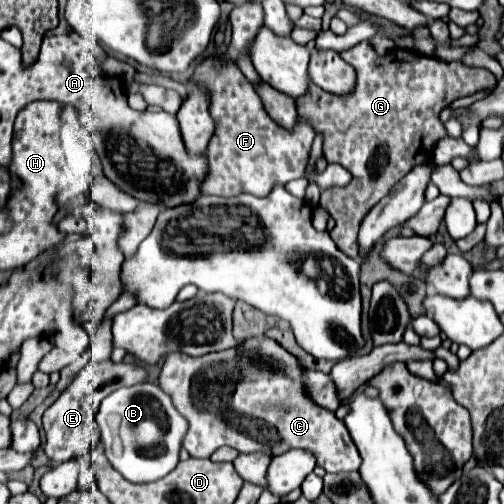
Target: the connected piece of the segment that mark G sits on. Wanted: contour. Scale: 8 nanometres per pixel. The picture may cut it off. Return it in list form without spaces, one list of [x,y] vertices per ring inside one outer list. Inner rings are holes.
[[[359,42],[357,46],[341,52],[343,60],[349,62],[357,72],[357,88],[349,96],[337,96],[327,94],[325,90],[317,88],[315,84],[309,84],[309,96],[303,96],[301,100],[295,100],[297,112],[303,118],[309,118],[315,132],[323,132],[323,154],[327,162],[337,162],[343,168],[347,168],[353,176],[353,180],[343,188],[327,188],[321,192],[321,206],[333,216],[335,228],[331,230],[333,242],[337,242],[337,248],[341,248],[347,256],[357,258],[359,256],[359,244],[357,244],[357,232],[359,224],[365,218],[365,214],[389,194],[389,190],[417,164],[427,164],[431,160],[431,148],[437,144],[437,140],[445,138],[443,124],[439,122],[439,112],[453,102],[455,98],[475,94],[479,90],[493,90],[497,86],[497,78],[485,70],[485,68],[471,68],[459,62],[441,62],[433,56],[421,56],[419,52],[413,54],[413,50],[401,50],[393,48],[385,56],[379,56],[367,42]]]

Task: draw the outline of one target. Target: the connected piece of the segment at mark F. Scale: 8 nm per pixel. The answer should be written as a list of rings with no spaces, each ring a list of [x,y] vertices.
[[[223,54],[203,58],[189,82],[209,88],[209,112],[215,120],[215,134],[205,152],[209,176],[205,176],[205,184],[201,184],[203,194],[237,196],[249,192],[253,196],[267,196],[273,186],[287,184],[305,174],[315,138],[309,120],[297,116],[297,128],[293,128],[293,132],[275,124],[265,112],[253,85],[235,64],[225,64]]]

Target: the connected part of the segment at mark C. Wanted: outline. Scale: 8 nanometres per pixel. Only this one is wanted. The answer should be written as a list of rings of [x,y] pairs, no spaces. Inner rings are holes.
[[[251,336],[235,348],[209,352],[199,358],[185,356],[183,352],[169,352],[159,374],[159,386],[171,396],[175,408],[189,422],[183,448],[193,458],[209,458],[219,446],[231,446],[243,454],[263,452],[269,456],[283,454],[289,448],[301,448],[313,452],[313,456],[317,458],[317,466],[325,468],[325,472],[339,474],[355,470],[355,444],[349,436],[349,430],[345,428],[345,422],[339,420],[331,410],[311,400],[311,396],[305,390],[303,376],[305,368],[301,366],[301,362],[293,354],[289,354],[281,344],[267,336],[263,338]]]

